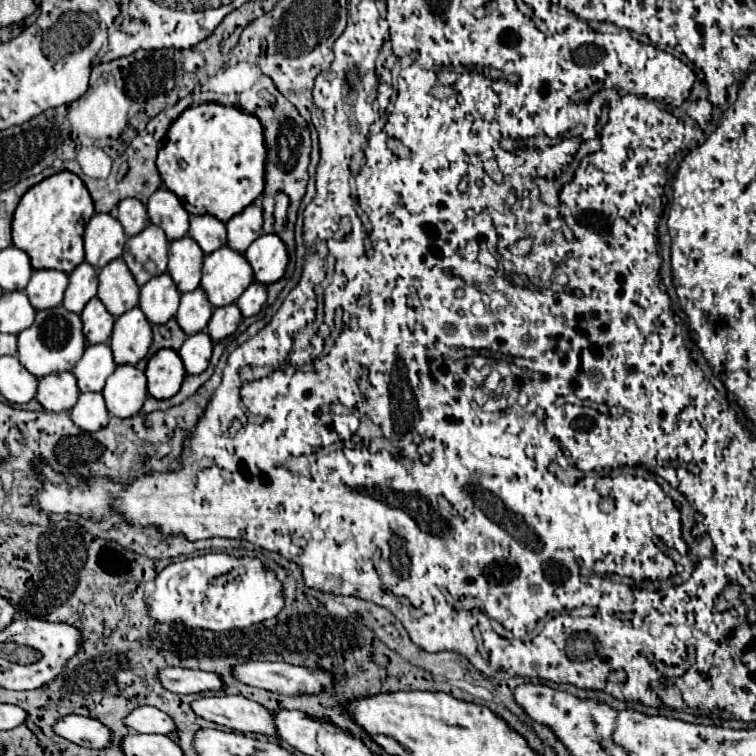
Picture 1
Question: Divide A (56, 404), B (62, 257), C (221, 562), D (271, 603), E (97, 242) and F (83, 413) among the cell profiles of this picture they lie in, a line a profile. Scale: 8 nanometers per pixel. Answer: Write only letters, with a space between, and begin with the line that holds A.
A
B
C D
E
F

